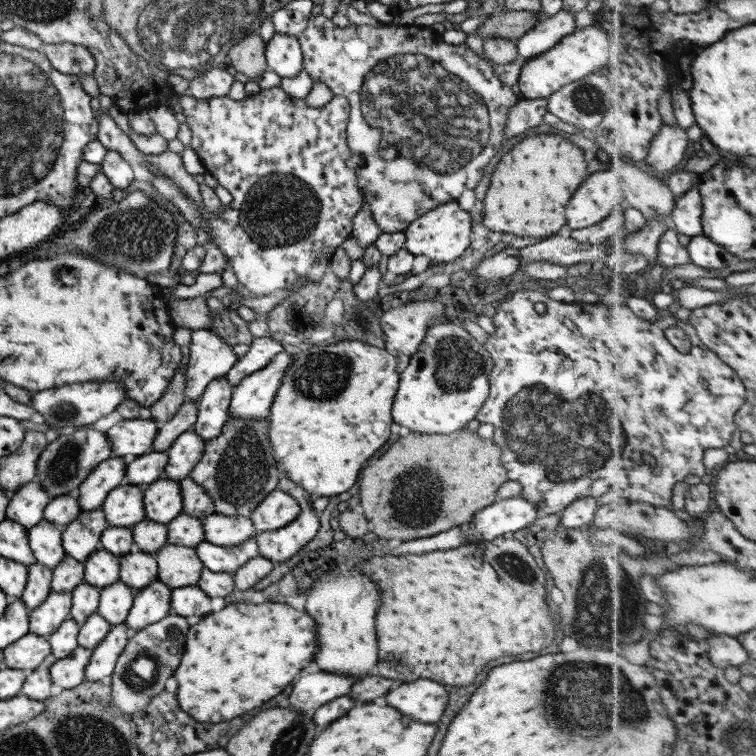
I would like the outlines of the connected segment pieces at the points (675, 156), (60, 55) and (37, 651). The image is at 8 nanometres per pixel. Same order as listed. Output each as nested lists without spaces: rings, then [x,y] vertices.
[[[665,126],[662,132],[654,139],[647,159],[642,165],[652,168],[655,172],[667,172],[679,168],[685,158],[689,144],[689,136],[681,126]]]
[[[62,42],[59,44],[42,44],[41,51],[49,64],[65,75],[92,74],[95,59],[85,46]]]
[[[27,632],[2,649],[2,668],[13,668],[28,673],[37,668],[50,654],[50,647],[44,636]]]

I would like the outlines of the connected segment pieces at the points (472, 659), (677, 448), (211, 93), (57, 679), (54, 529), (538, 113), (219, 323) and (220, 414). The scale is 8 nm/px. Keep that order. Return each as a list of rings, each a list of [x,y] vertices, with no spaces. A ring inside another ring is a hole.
[[[499,536],[497,538],[492,537],[491,540],[477,539],[471,541],[471,543],[464,543],[457,548],[424,552],[419,555],[409,553],[404,555],[371,555],[368,559],[361,559],[358,564],[361,574],[367,576],[367,579],[370,579],[372,582],[375,582],[375,584],[379,586],[379,592],[381,592],[381,604],[379,604],[379,608],[377,608],[377,612],[375,612],[375,640],[377,640],[377,658],[379,658],[379,660],[377,660],[377,666],[383,668],[385,674],[379,674],[379,676],[385,676],[385,678],[391,678],[391,680],[403,680],[403,682],[411,682],[411,680],[417,680],[417,678],[429,678],[429,680],[435,680],[435,682],[439,682],[441,685],[453,684],[453,686],[465,686],[465,684],[471,684],[471,682],[475,680],[477,672],[481,672],[487,662],[491,662],[491,660],[495,660],[495,658],[501,658],[501,656],[515,656],[515,654],[523,654],[523,652],[537,652],[537,650],[541,650],[541,648],[545,648],[545,646],[549,646],[549,644],[553,642],[553,634],[555,634],[555,630],[553,630],[553,618],[549,616],[549,608],[547,608],[547,602],[545,602],[545,596],[543,596],[544,572],[541,572],[541,568],[537,567],[535,561],[533,561],[533,555],[525,550],[523,544],[519,544],[517,540],[513,540],[513,537],[503,538],[503,536]]]
[[[530,286],[511,289],[508,297],[495,304],[495,314],[491,320],[495,330],[488,334],[483,347],[490,354],[492,369],[488,376],[488,396],[477,411],[475,418],[493,425],[492,439],[501,449],[501,465],[507,471],[507,478],[517,481],[521,485],[519,496],[535,503],[541,515],[559,514],[570,502],[591,497],[594,499],[621,498],[630,502],[643,501],[657,507],[668,507],[672,504],[673,488],[675,484],[685,480],[685,476],[695,474],[705,476],[707,468],[703,464],[703,454],[709,448],[725,448],[731,444],[733,432],[737,430],[735,416],[748,401],[748,389],[742,377],[734,368],[727,364],[718,353],[709,350],[707,345],[699,338],[696,328],[689,321],[683,321],[675,316],[660,317],[659,320],[643,320],[625,303],[621,297],[616,297],[616,288],[611,287],[611,297],[601,297],[601,293],[593,303],[577,301],[564,303],[554,301],[545,296],[541,289],[532,289]],[[538,300],[545,305],[544,313],[537,313],[533,304]],[[669,326],[678,326],[691,340],[691,351],[682,354],[665,338],[665,330]]]
[[[209,68],[201,76],[193,76],[188,82],[193,99],[215,99],[227,95],[235,78],[225,69]]]
[[[77,645],[73,652],[49,666],[49,678],[61,690],[70,689],[83,681],[91,650]]]
[[[41,519],[26,531],[27,542],[35,560],[45,568],[55,568],[65,556],[61,546],[62,528]]]
[[[520,98],[516,104],[511,105],[504,121],[502,145],[505,144],[506,140],[529,130],[529,128],[538,126],[546,114],[545,104],[545,99],[528,100]]]
[[[223,307],[211,311],[211,323],[208,330],[211,330],[215,336],[219,336],[227,346],[235,344],[246,344],[249,346],[253,335],[247,329],[248,322],[237,315],[237,311]]]
[[[224,378],[214,379],[196,400],[196,421],[191,429],[204,443],[213,440],[227,422],[231,391]]]

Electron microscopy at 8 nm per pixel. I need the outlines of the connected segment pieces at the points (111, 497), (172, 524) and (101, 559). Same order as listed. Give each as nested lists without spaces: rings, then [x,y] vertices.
[[[123,484],[112,488],[100,506],[108,526],[132,527],[145,517],[143,490],[145,485]]]
[[[180,512],[166,524],[167,544],[177,544],[187,548],[195,548],[196,544],[203,541],[202,520],[193,516],[187,516]]]
[[[98,548],[84,562],[83,582],[97,589],[118,582],[119,558],[105,549]]]

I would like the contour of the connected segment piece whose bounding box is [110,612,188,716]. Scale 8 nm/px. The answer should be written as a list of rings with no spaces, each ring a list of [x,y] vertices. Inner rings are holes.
[[[168,613],[161,620],[130,633],[121,655],[117,657],[111,675],[111,702],[125,714],[137,714],[141,710],[123,710],[123,708],[145,708],[149,698],[164,690],[163,683],[173,674],[179,664],[188,625],[177,614]]]

